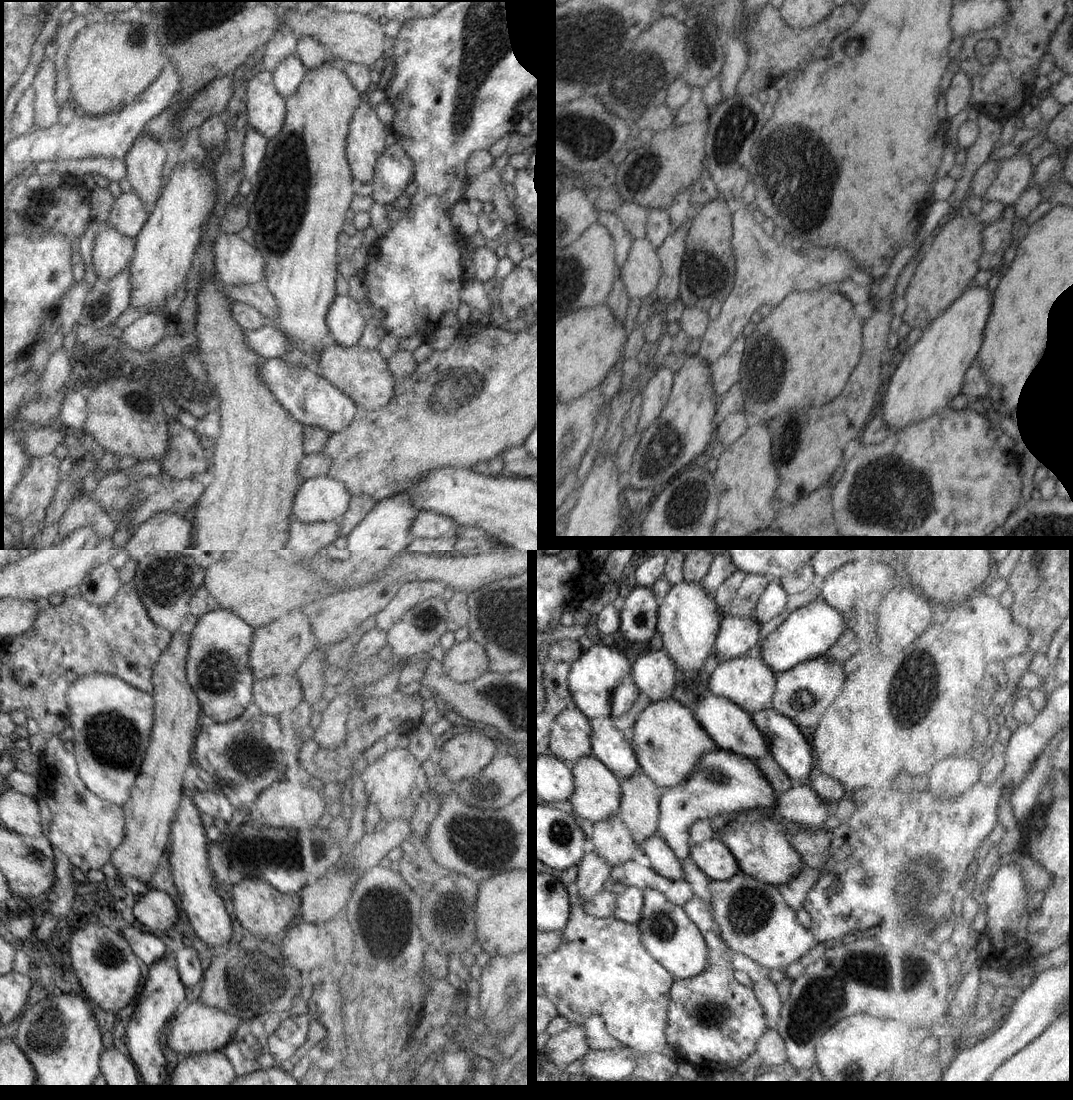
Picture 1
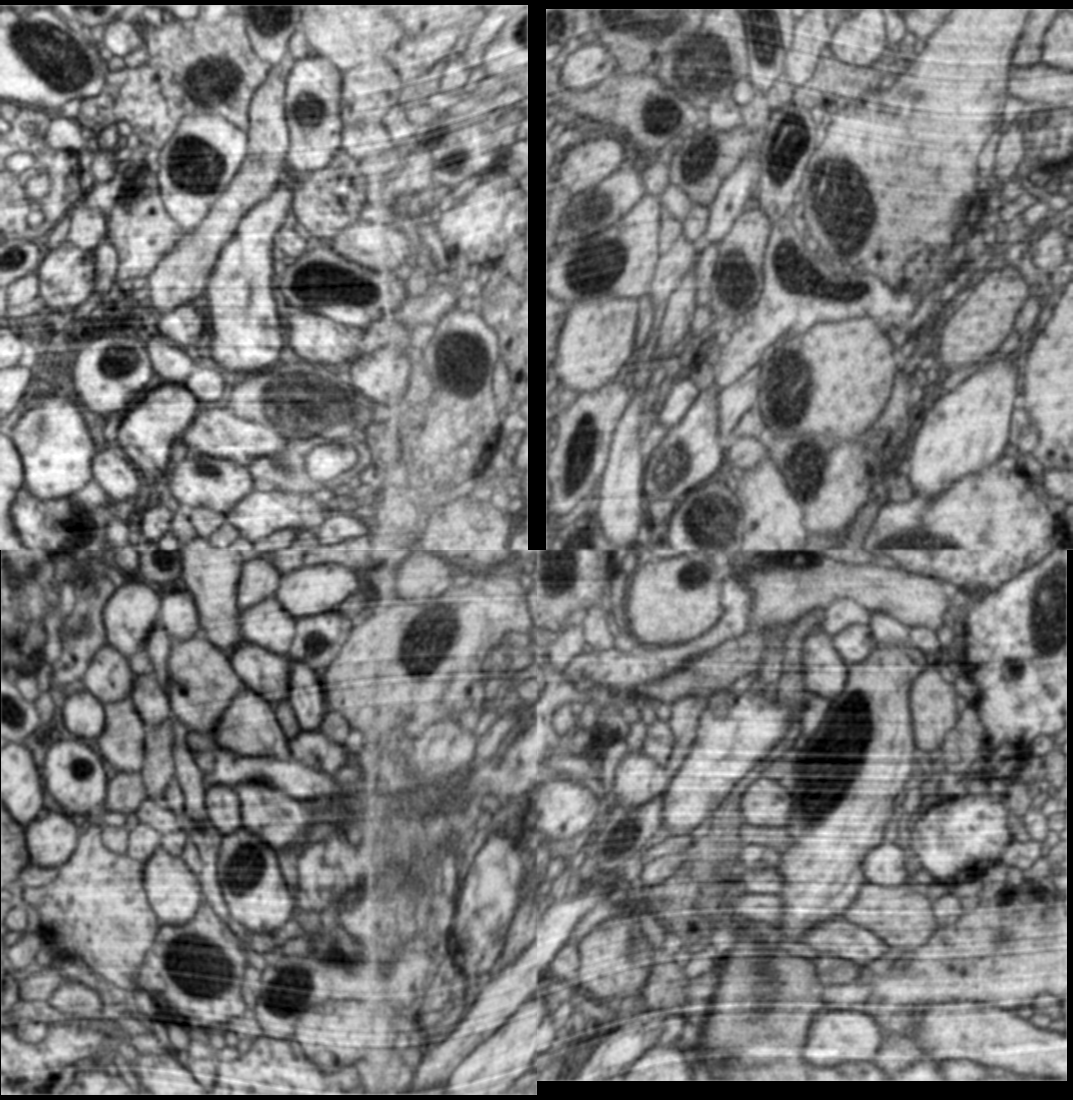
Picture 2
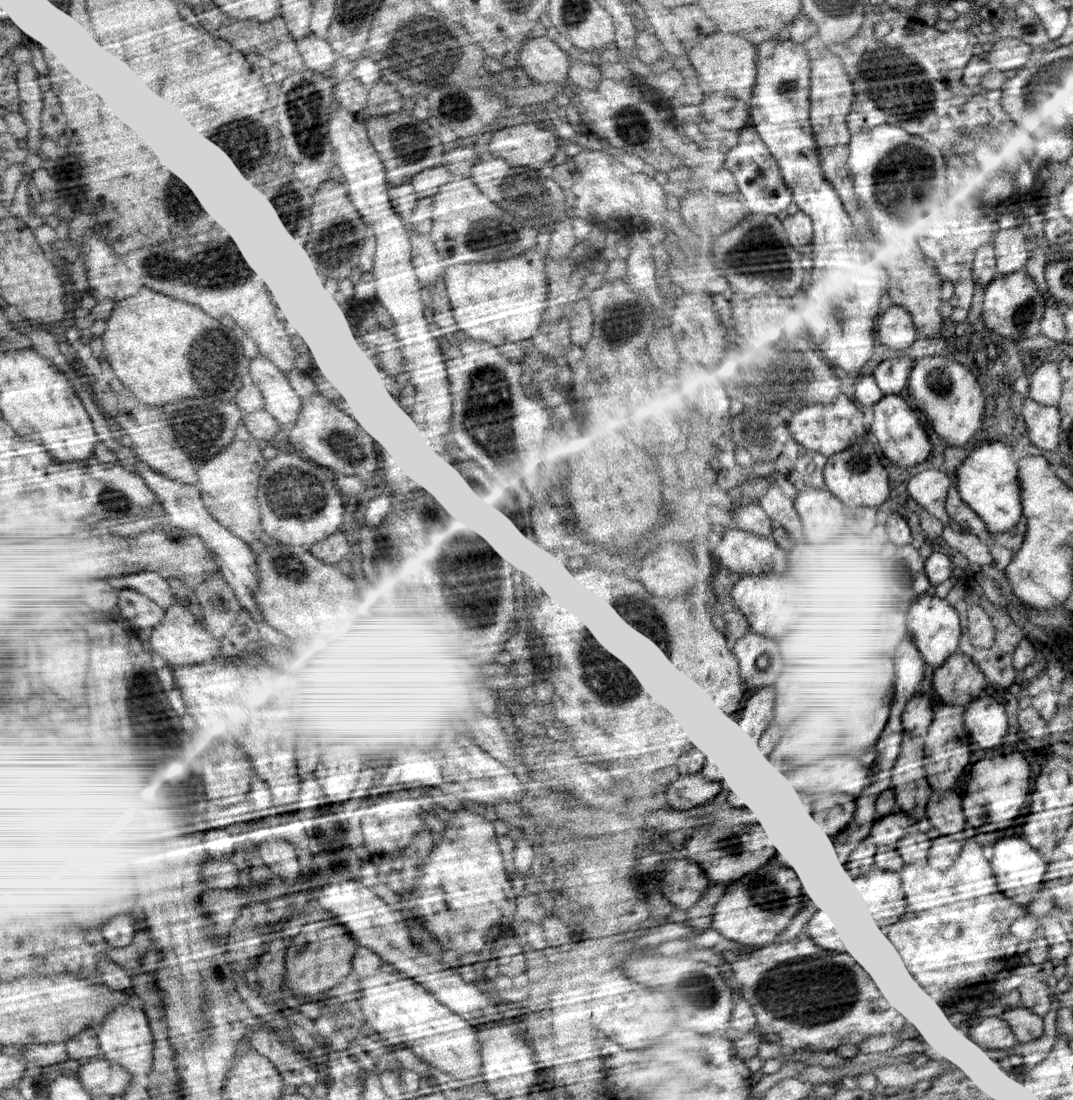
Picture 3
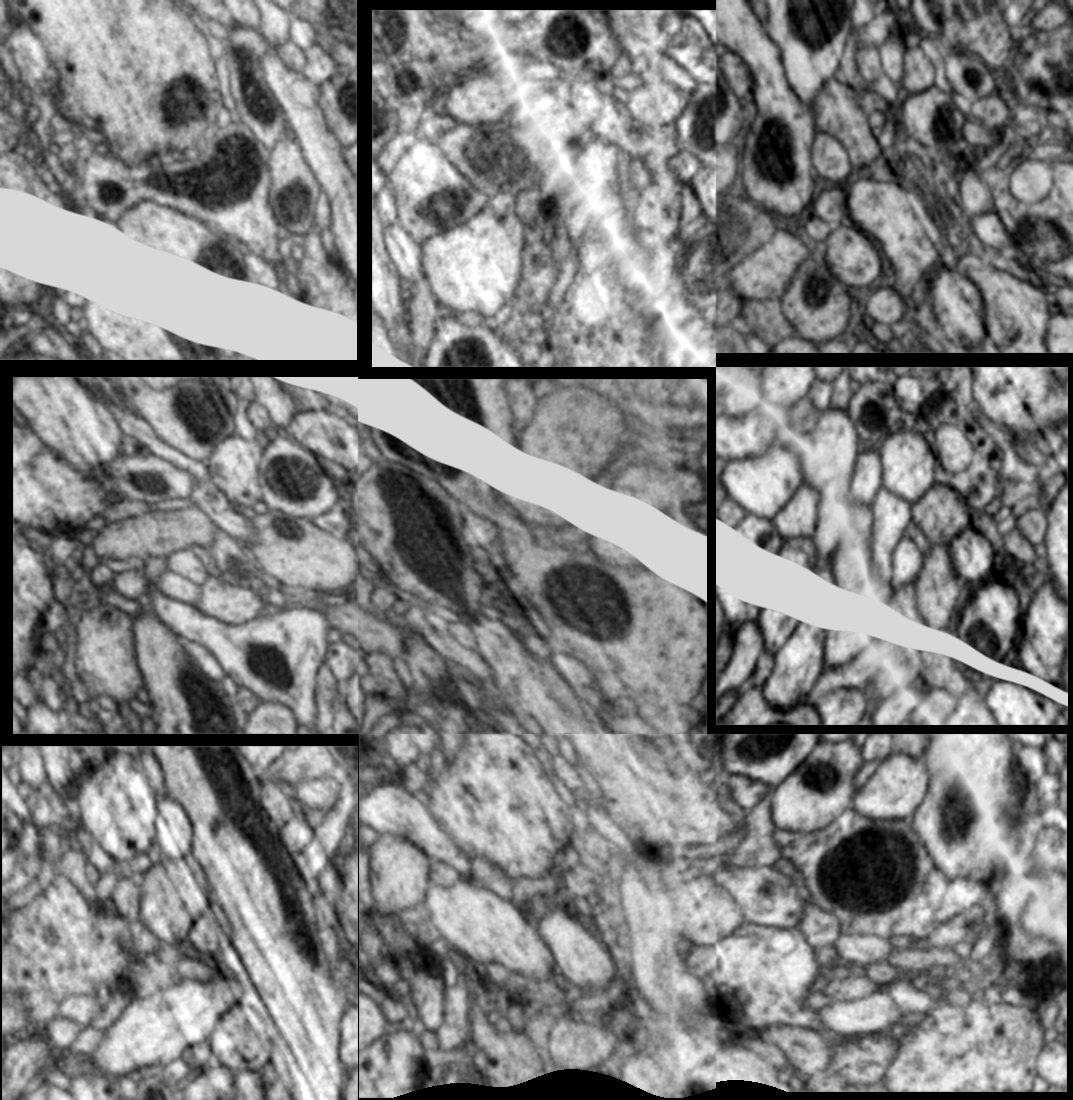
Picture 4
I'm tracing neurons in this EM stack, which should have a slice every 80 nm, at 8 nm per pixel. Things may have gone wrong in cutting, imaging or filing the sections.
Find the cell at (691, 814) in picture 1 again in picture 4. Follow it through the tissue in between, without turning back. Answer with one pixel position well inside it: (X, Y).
(800, 662)

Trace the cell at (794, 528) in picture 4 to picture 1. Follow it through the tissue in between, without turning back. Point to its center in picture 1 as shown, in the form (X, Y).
(746, 683)

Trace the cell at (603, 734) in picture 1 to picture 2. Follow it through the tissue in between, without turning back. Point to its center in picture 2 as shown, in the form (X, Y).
(151, 704)

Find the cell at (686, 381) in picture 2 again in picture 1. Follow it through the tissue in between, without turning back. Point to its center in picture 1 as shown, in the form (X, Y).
(656, 394)

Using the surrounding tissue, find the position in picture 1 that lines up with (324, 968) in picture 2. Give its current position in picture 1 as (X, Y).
(846, 986)

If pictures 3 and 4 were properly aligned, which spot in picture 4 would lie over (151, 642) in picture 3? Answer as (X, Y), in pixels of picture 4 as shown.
(187, 615)

